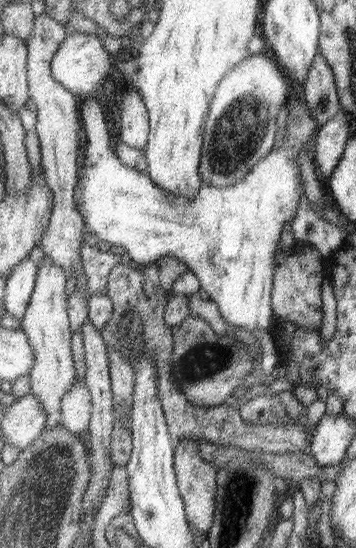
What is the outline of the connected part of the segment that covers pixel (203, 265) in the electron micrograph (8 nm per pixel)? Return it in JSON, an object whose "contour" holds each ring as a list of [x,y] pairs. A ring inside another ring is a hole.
{"contour":[[[99,98],[84,99],[81,111],[87,145],[83,147],[84,158],[80,160],[78,167],[76,193],[79,194],[79,207],[87,224],[87,232],[96,240],[123,248],[126,252],[125,259],[131,259],[138,267],[140,264],[147,266],[167,255],[181,259],[197,276],[201,289],[218,305],[226,325],[236,326],[237,331],[267,330],[273,322],[272,294],[281,232],[283,226],[291,224],[293,218],[297,217],[299,197],[301,193],[306,194],[298,154],[302,150],[313,150],[316,132],[321,127],[312,116],[307,102],[303,106],[301,102],[292,101],[287,110],[289,116],[286,139],[279,148],[275,147],[244,180],[225,188],[203,186],[203,192],[198,192],[195,200],[189,200],[169,194],[163,187],[155,184],[146,172],[125,166],[111,142],[106,112]]]}

